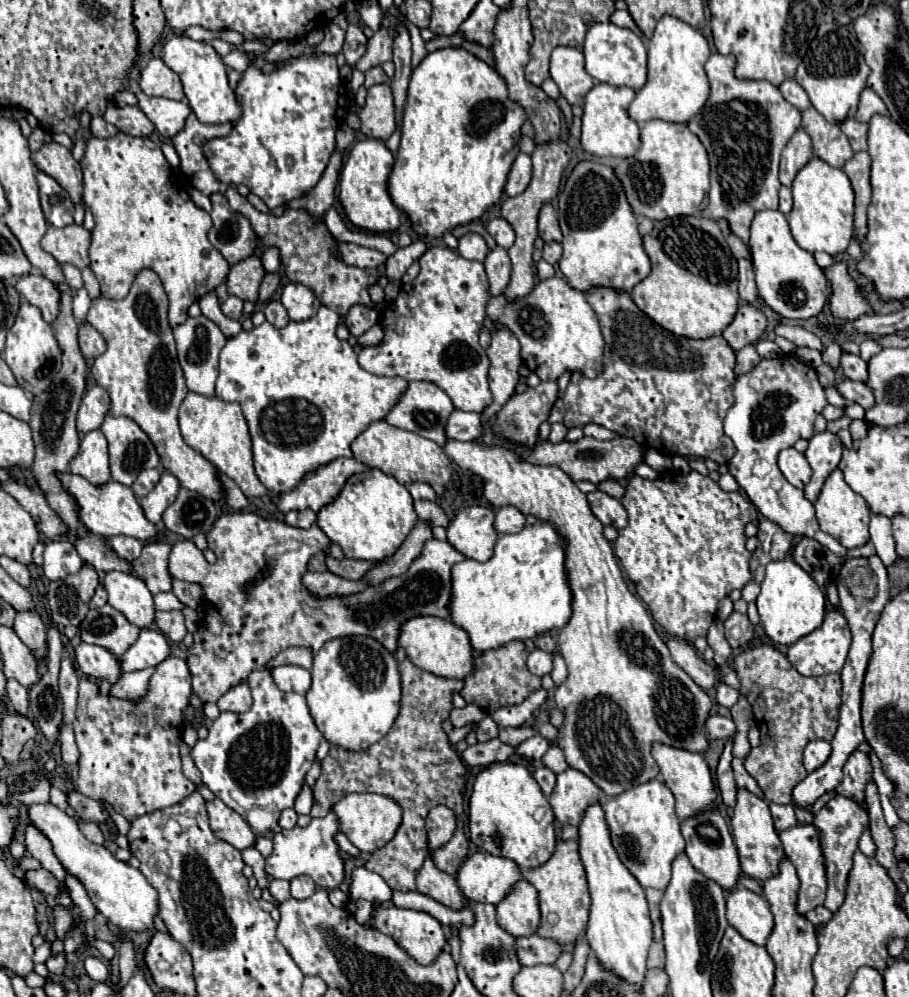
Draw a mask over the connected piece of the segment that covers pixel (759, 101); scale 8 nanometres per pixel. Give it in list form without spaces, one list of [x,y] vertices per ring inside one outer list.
[[[715,52],[705,72],[711,84],[707,104],[689,120],[689,128],[701,138],[711,162],[711,192],[705,218],[725,218],[733,234],[749,240],[749,226],[757,210],[777,208],[777,190],[781,188],[777,168],[779,154],[801,124],[801,112],[789,104],[777,86],[767,80],[739,80],[733,74],[735,56]]]

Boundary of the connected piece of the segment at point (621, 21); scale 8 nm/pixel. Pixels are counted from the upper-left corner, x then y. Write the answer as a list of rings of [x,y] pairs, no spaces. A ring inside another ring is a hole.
[[[615,10],[615,14],[611,16],[611,22],[617,24],[617,26],[623,26],[623,28],[629,28],[629,30],[633,30],[633,32],[639,32],[635,20],[631,18],[631,14],[629,14],[627,10]]]

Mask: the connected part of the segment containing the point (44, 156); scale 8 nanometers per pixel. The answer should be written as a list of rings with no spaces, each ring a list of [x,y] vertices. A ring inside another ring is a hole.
[[[51,142],[51,144],[45,144],[41,150],[37,150],[33,154],[33,160],[41,172],[55,178],[69,192],[69,196],[75,204],[81,202],[81,194],[83,194],[81,166],[71,156],[69,148],[57,144],[57,142]]]

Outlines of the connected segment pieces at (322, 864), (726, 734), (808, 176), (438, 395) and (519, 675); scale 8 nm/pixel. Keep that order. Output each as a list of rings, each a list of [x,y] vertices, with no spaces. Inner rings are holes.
[[[331,810],[325,818],[313,818],[309,826],[305,828],[291,828],[283,830],[273,836],[273,854],[267,858],[267,874],[281,880],[291,880],[301,874],[309,874],[319,888],[333,890],[345,880],[345,868],[343,868],[343,856],[339,850],[339,844],[335,842],[335,834],[339,832],[339,820],[337,814]]]
[[[709,716],[709,722],[707,722],[707,734],[709,734],[709,740],[715,740],[715,738],[733,738],[737,732],[735,728],[735,722],[731,718],[725,718],[725,716]]]
[[[813,156],[793,180],[793,210],[789,214],[789,226],[795,242],[807,252],[845,252],[853,238],[853,188],[847,174],[841,168],[833,168],[821,158]]]
[[[411,382],[407,392],[401,396],[399,404],[393,406],[393,410],[387,414],[387,422],[397,426],[397,428],[403,428],[403,430],[409,430],[409,432],[415,432],[427,440],[433,440],[437,442],[439,446],[443,446],[447,442],[447,436],[445,436],[445,426],[447,426],[447,418],[449,414],[455,410],[451,398],[439,388],[435,386],[433,382]]]
[[[509,642],[497,650],[483,652],[475,658],[475,672],[469,678],[465,678],[461,696],[465,700],[473,700],[473,704],[479,704],[481,708],[499,708],[523,702],[531,692],[541,688],[541,678],[529,674],[525,666],[527,654],[529,652],[523,642]]]

